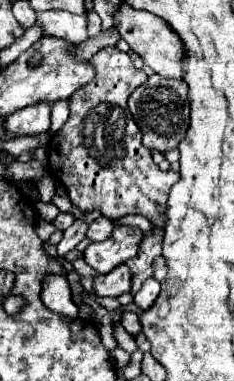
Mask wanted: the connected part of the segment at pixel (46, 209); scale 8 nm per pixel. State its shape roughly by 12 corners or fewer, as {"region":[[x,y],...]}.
{"region":[[37,203],[37,217],[53,223],[59,215],[55,205]]}

